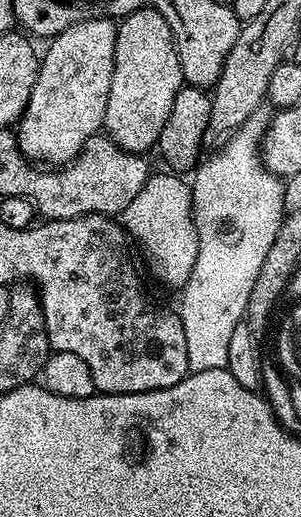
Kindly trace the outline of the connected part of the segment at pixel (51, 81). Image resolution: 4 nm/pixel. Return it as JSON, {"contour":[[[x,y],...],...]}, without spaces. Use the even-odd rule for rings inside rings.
{"contour":[[[94,18],[65,28],[41,54],[37,84],[17,123],[19,148],[32,163],[62,168],[74,162],[83,145],[104,129],[105,104],[113,84],[117,26],[110,18]]]}

